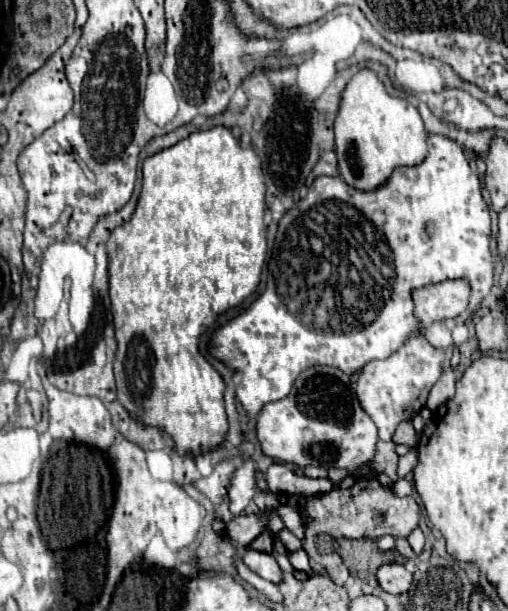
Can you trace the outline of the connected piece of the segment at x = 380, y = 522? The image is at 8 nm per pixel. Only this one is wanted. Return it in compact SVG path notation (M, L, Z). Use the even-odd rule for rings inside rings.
M368 475L366 481L358 481L352 487L338 487L336 485L330 493L306 497L304 513L308 517L308 521L304 525L304 541L302 541L304 551L308 553L308 557L312 557L316 563L320 563L324 567L326 575L336 585L344 585L350 577L348 569L344 567L344 561L340 559L340 555L336 551L332 551L330 555L320 555L314 545L316 535L328 533L334 539L342 539L342 537L344 539L362 539L362 537L380 539L384 535L408 537L412 533L412 529L418 527L420 509L414 499L396 497L390 489L386 489L378 483L376 475ZM368 483L370 483L370 487L368 487Z

